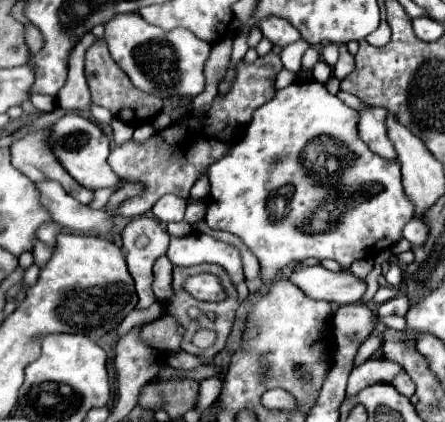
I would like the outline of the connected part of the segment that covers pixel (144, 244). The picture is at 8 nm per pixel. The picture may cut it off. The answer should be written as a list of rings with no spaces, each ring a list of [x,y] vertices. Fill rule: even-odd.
[[[146,215],[132,219],[122,231],[122,249],[124,249],[124,255],[126,255],[128,271],[132,273],[134,281],[136,281],[136,293],[138,293],[138,299],[140,299],[136,309],[148,309],[150,305],[154,305],[158,301],[152,293],[152,265],[158,257],[166,255],[168,243],[170,243],[170,235],[162,229],[162,225],[156,219],[146,217]]]

